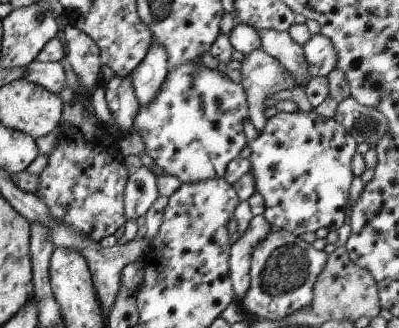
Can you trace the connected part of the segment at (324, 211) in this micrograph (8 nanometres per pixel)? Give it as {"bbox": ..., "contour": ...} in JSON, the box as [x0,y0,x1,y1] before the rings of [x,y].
{"bbox":[247,109,357,236],"contour":[[[315,109],[309,112],[279,112],[266,120],[261,134],[247,146],[251,149],[250,173],[254,178],[256,192],[262,195],[265,203],[263,214],[274,229],[284,229],[299,236],[308,231],[314,233],[322,227],[337,230],[344,224],[348,189],[355,177],[351,161],[356,154],[357,141],[341,123],[334,118],[321,116]]]}

